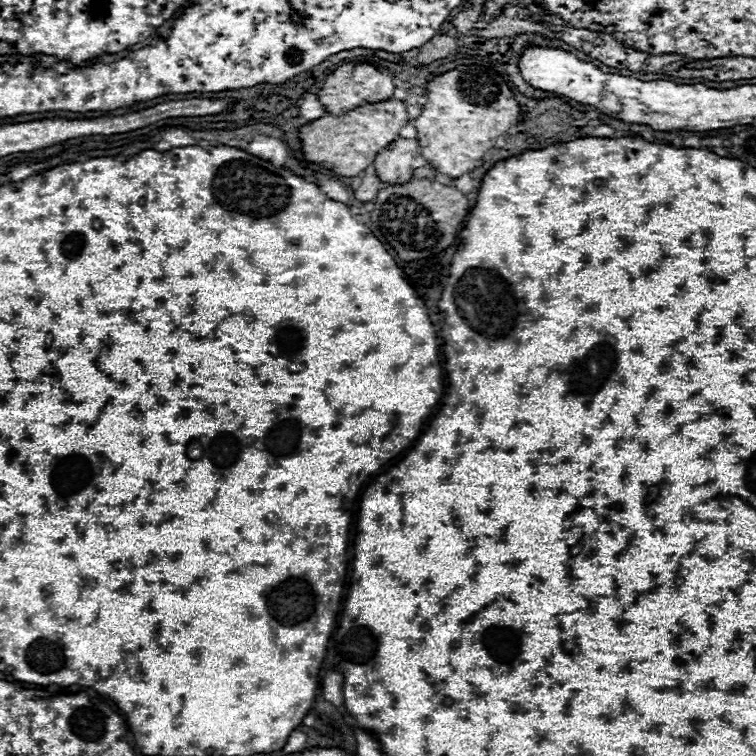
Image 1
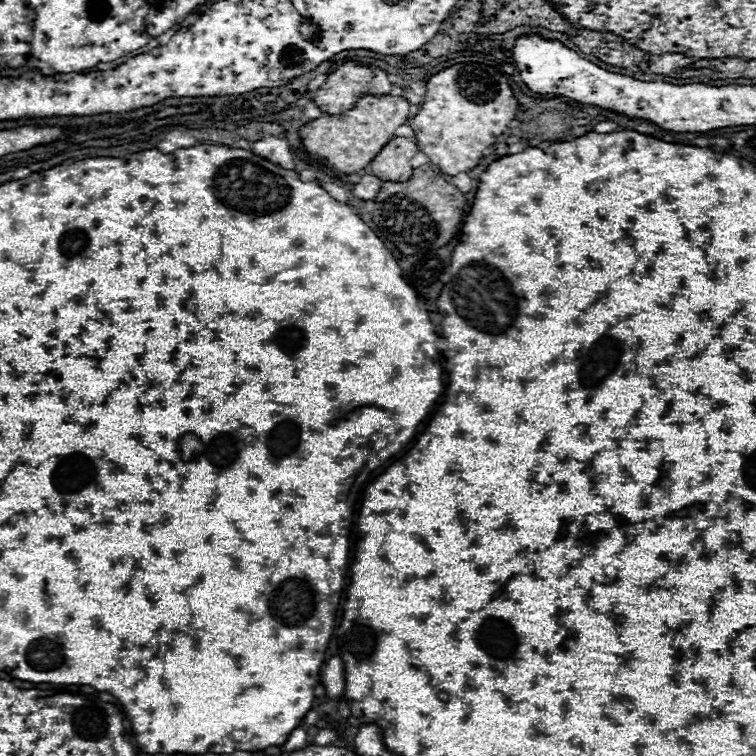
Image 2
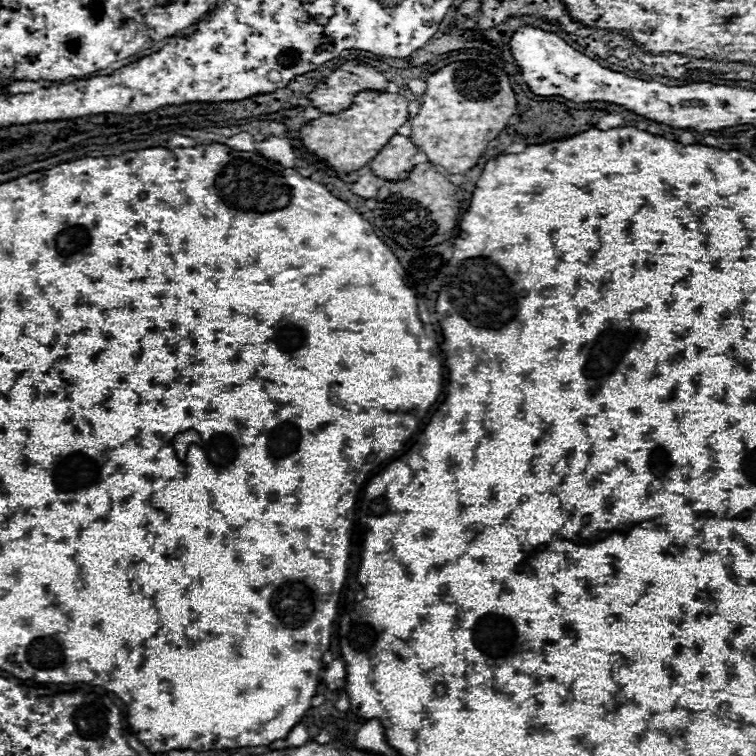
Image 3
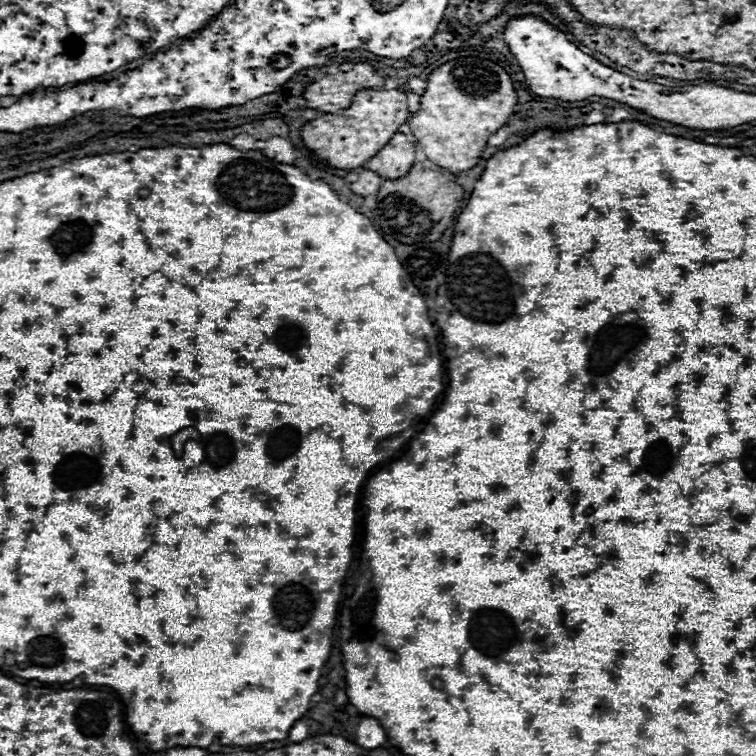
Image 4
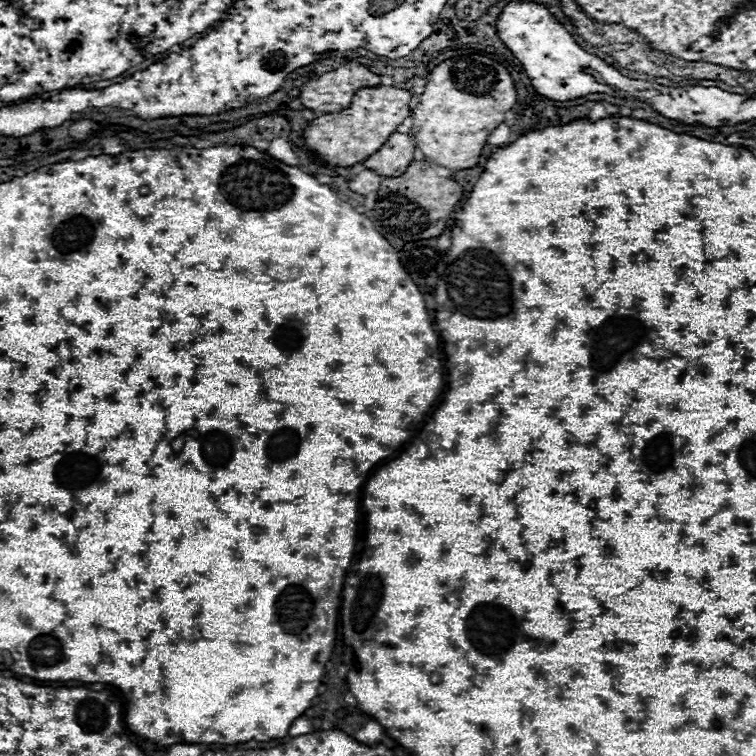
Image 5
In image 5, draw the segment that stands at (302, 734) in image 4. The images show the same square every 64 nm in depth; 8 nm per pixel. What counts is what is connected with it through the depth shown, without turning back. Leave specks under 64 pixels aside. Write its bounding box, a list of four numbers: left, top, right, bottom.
[290,714,312,738]

